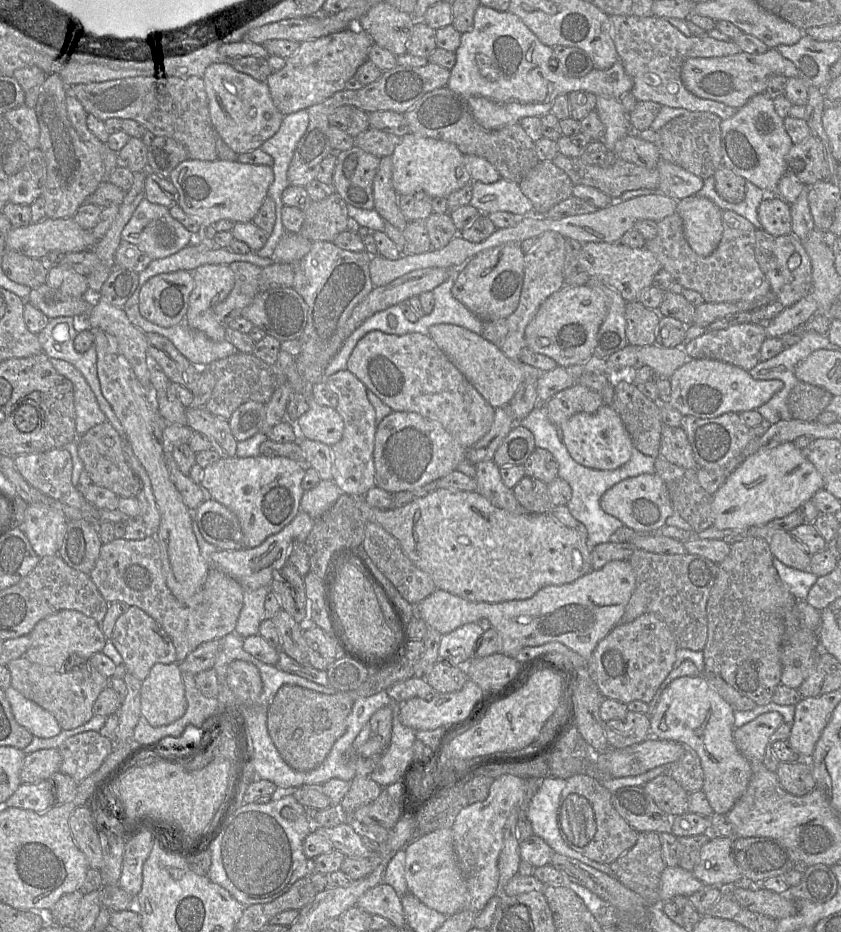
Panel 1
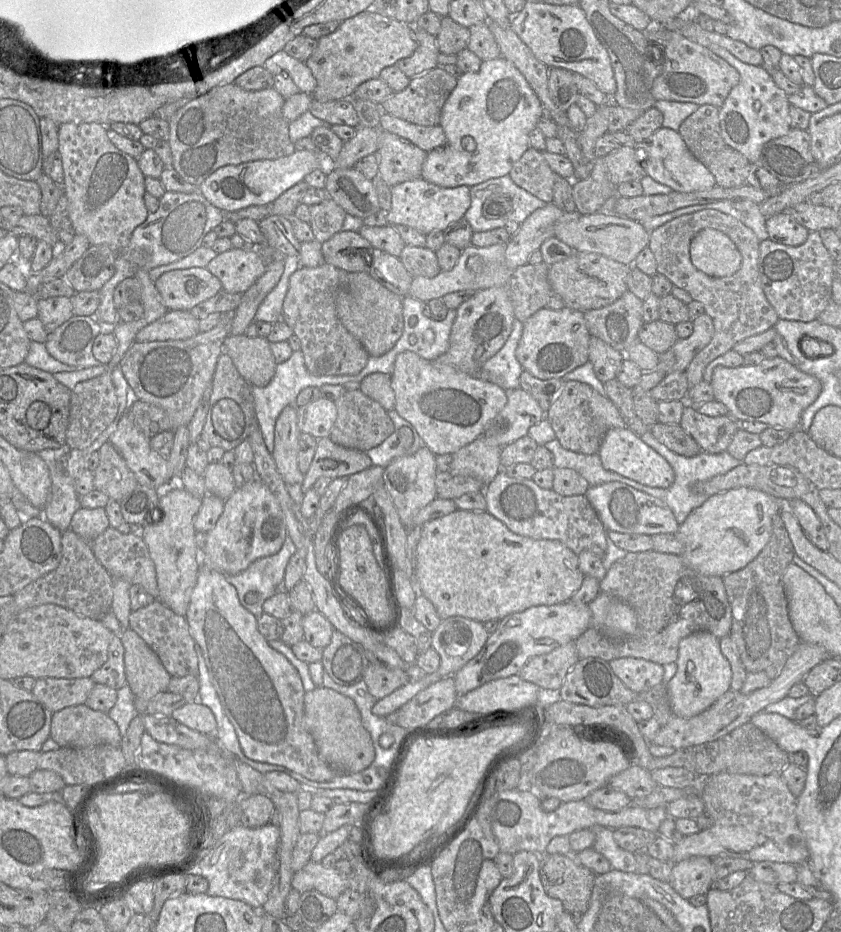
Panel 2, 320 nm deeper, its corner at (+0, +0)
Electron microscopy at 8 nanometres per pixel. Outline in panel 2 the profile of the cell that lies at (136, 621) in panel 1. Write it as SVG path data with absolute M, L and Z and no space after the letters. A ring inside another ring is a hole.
M160 600L136 611L129 616L129 628L135 631L157 654L171 677L195 675L198 677L198 658L195 652L195 640L190 634L189 625L184 616L175 614Z

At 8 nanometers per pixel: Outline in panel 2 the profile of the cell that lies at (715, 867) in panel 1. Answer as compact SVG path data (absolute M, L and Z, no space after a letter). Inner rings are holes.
M694 856L672 865L670 884L684 899L706 895L714 882L711 858Z

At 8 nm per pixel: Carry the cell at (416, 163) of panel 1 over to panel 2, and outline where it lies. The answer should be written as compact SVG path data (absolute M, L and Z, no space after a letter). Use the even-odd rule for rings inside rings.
M422 177L393 186L391 195L392 206L386 216L389 225L403 224L424 235L433 230L444 231L451 223L463 218L471 205L470 187L467 185L445 188L430 183Z

